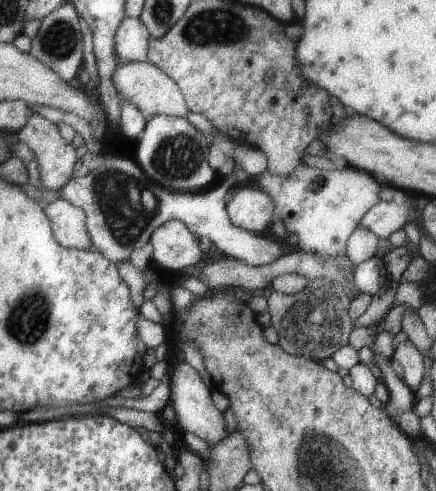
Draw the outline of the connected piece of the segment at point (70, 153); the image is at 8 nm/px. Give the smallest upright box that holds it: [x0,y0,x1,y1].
[17,112,78,191]

